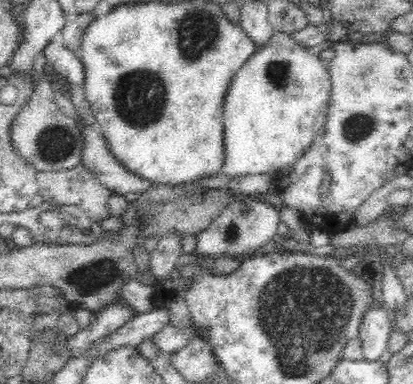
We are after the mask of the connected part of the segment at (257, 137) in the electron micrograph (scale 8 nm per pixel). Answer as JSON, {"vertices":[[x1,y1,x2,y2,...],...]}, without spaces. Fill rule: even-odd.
{"vertices":[[274,31,272,37,268,37,268,41,264,46,257,47,256,52,240,66,240,69,232,78,230,87,228,88,224,102,224,147,225,158,224,163,220,167,219,173,224,173,228,177,236,177,236,175,248,175,248,173,270,173,277,172,282,167,291,166,296,157,304,153,312,143,315,135,322,129,331,100,331,77,327,66,322,63,319,55,310,53,311,48,304,46,302,42,296,41,292,33,284,33,283,31]]}

